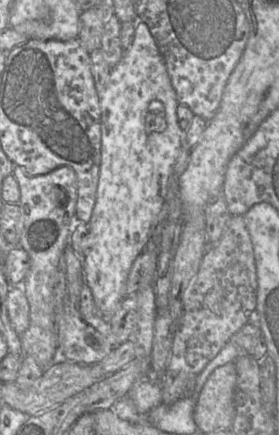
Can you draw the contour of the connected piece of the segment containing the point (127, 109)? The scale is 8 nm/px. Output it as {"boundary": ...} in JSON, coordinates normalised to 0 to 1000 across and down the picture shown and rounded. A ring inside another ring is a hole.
{"boundary":[[[495,48],[484,64],[480,92],[470,108],[444,117],[434,138],[398,156],[394,175],[369,214],[358,221],[358,297],[362,297],[362,370],[355,414],[344,444],[341,471],[330,497],[315,510],[319,526],[319,570],[315,582],[294,595],[294,616],[301,628],[301,651],[326,664],[344,717],[373,733],[391,733],[419,713],[427,699],[448,683],[448,662],[459,630],[484,595],[509,582],[538,556],[548,536],[548,515],[584,476],[606,407],[620,393],[624,379],[649,347],[659,303],[645,297],[634,276],[638,232],[631,214],[616,200],[613,184],[599,163],[591,138],[548,87],[530,60],[513,48]]]}

